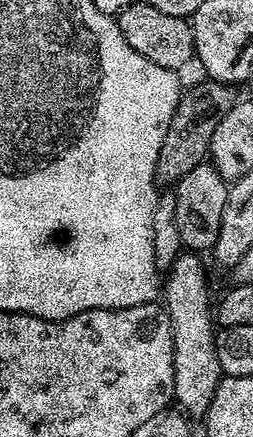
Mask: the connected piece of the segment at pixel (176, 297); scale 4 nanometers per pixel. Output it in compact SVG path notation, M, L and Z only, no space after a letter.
M183 250L173 259L172 266L163 276L163 307L165 313L169 315L173 335L173 361L175 362L173 400L176 407L189 418L204 417L205 411L211 406L211 398L215 398L215 390L223 379L219 366L219 354L215 354L218 334L218 329L215 327L215 308L211 300L209 304L209 284L205 281L205 264L201 259L202 257L194 251Z

